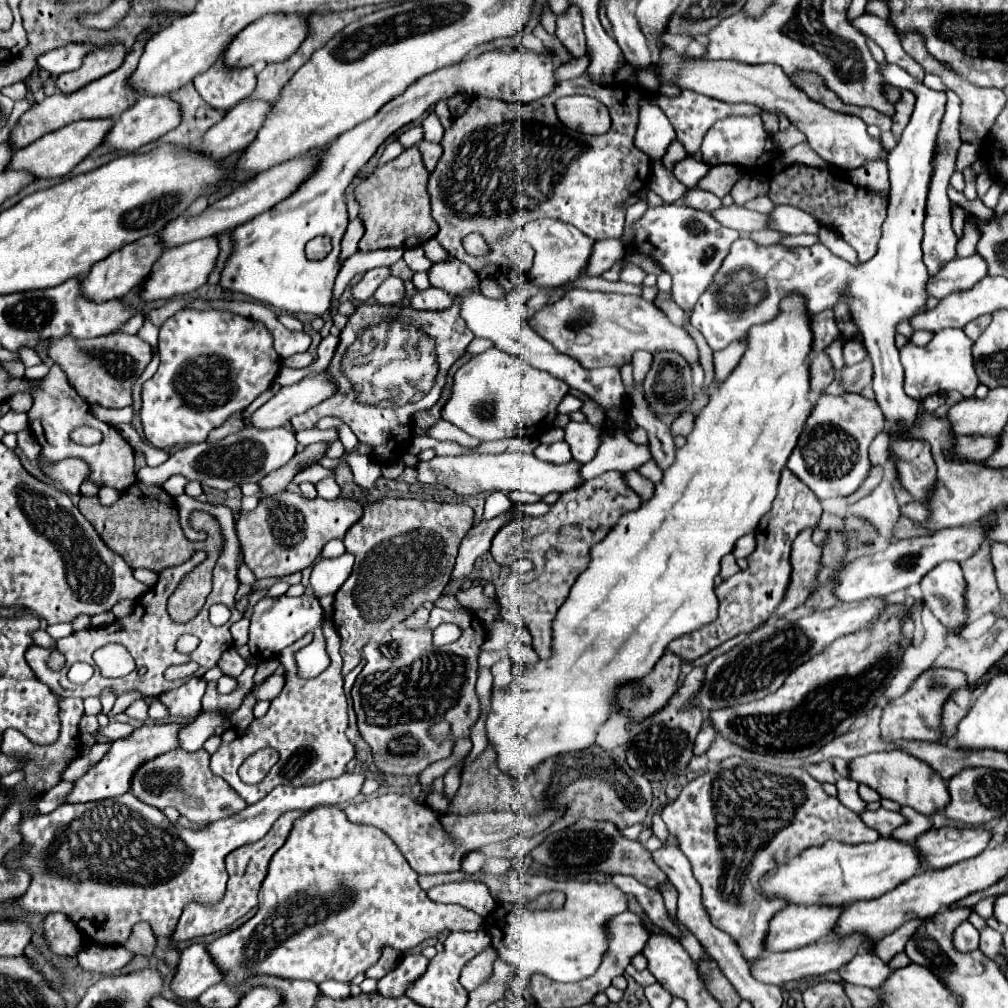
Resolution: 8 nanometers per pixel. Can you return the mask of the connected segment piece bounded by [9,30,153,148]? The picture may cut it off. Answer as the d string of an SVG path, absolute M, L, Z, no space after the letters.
M143 32L137 42L133 44L131 52L125 56L125 62L111 74L99 78L99 80L93 80L93 84L87 84L83 90L77 90L75 94L55 94L55 96L49 96L45 98L43 102L39 102L33 110L25 112L19 120L19 124L13 128L11 132L11 144L15 148L23 148L35 140L39 140L41 136L57 130L57 128L63 128L71 122L77 122L77 120L89 120L89 118L117 118L121 116L127 108L131 108L135 104L135 100L139 98L139 92L129 84L129 78L131 74L135 72L137 68L137 62L143 54L143 48L145 44L151 40L153 32Z

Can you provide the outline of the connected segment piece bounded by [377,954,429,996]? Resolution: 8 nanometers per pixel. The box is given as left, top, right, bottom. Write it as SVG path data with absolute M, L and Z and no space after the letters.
M405 954L397 968L377 982L377 990L383 996L403 996L409 984L413 984L425 970L429 960L423 954Z

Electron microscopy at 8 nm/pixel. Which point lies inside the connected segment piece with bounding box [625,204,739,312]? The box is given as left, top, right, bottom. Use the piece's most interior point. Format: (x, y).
(690, 245)

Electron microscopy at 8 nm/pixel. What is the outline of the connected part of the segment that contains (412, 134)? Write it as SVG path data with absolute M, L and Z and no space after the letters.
M413 126L407 132L403 132L397 140L401 142L401 146L415 146L421 138L423 138L423 128L421 126Z

